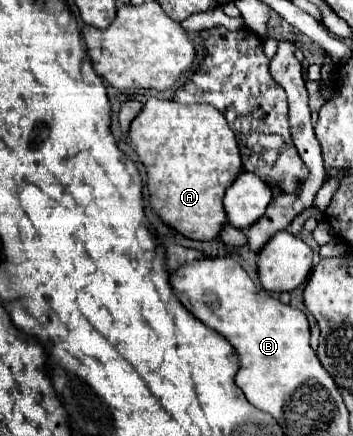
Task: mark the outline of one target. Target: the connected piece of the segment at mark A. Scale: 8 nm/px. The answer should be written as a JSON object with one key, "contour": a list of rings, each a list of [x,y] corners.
{"contour":[[[150,97],[140,115],[132,121],[128,141],[138,153],[148,175],[148,193],[150,207],[156,217],[178,231],[180,235],[196,241],[212,241],[218,237],[222,225],[226,223],[226,211],[222,205],[224,191],[242,171],[242,157],[234,137],[234,131],[228,127],[224,115],[212,105],[180,105],[170,99]]]}

